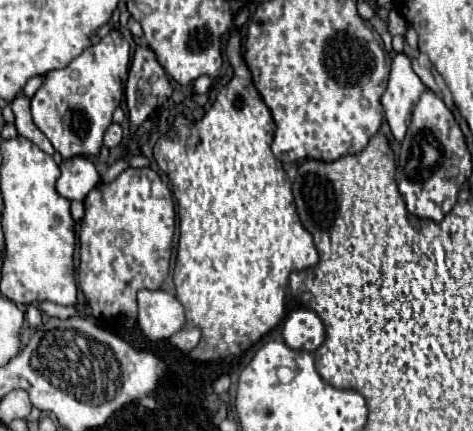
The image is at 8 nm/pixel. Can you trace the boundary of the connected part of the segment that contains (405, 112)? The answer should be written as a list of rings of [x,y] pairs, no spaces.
[[[394,52],[390,80],[388,80],[386,92],[382,96],[382,106],[384,106],[386,120],[388,120],[396,140],[404,138],[410,118],[412,118],[412,108],[416,106],[416,102],[424,90],[426,90],[426,86],[412,70],[410,58],[406,54]]]

